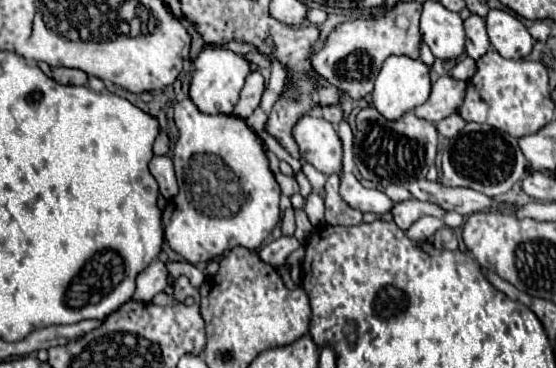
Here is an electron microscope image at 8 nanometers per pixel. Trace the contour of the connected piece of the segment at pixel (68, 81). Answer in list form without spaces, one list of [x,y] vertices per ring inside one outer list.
[[[54,67],[52,77],[62,85],[86,85],[88,73],[80,69],[68,69],[68,67]]]

